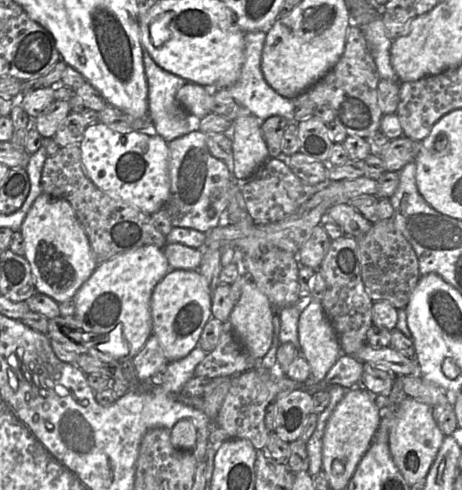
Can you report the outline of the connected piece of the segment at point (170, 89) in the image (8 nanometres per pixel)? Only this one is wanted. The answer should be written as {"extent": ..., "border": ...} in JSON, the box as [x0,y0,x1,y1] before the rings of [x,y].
{"extent":[143,48,189,143],"border":[[[143,48],[143,63],[148,85],[148,118],[156,133],[167,143],[189,133],[187,119],[178,112],[177,91],[189,80],[163,70]]]}

